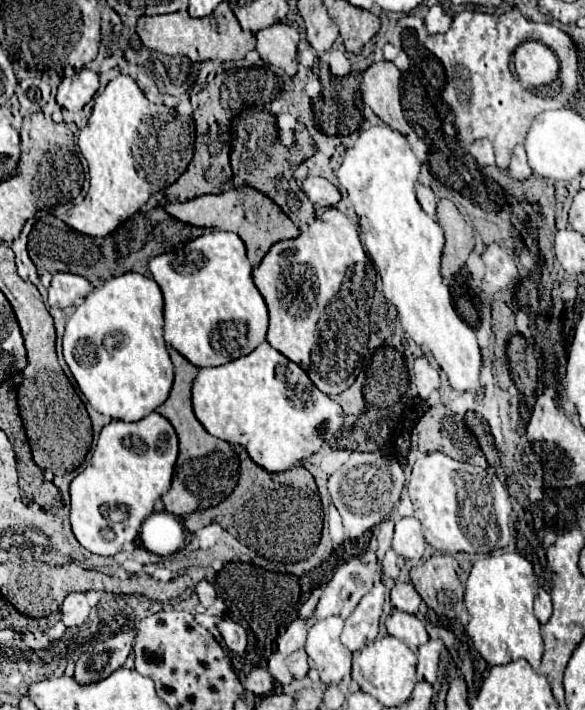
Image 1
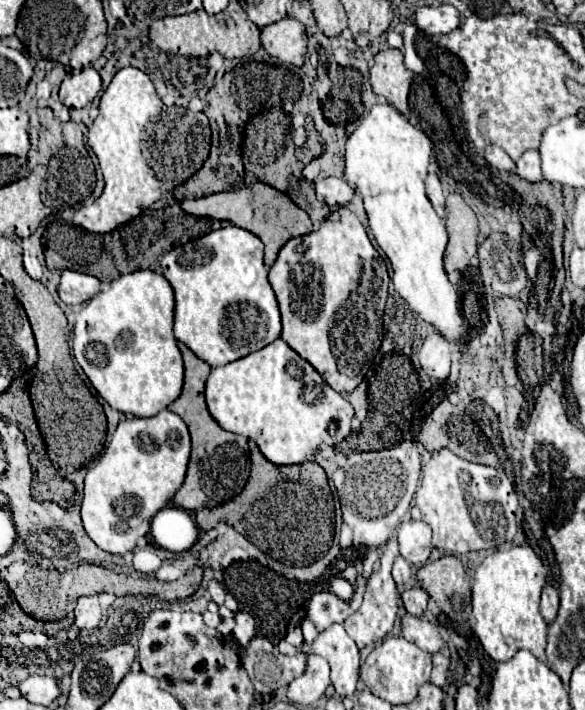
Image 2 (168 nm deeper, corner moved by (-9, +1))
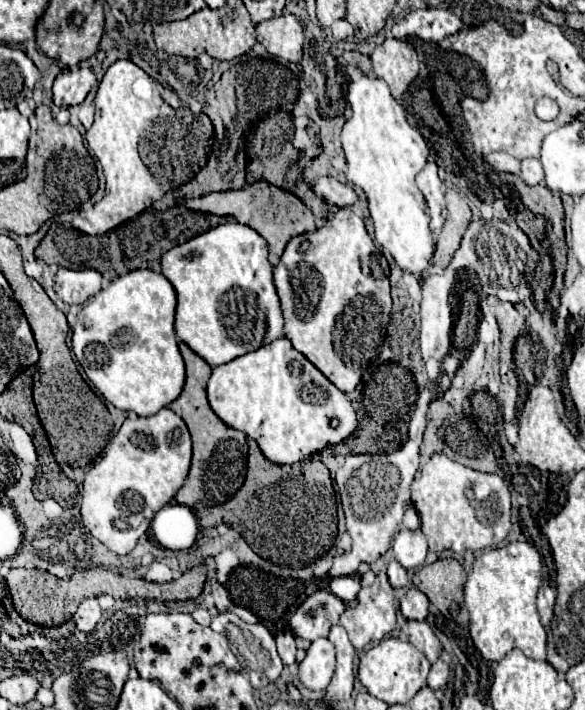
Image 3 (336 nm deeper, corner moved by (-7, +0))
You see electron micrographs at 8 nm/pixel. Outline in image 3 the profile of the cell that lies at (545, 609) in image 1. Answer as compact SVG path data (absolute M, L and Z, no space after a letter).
M542 585L538 591L538 613L540 613L542 625L548 625L552 621L554 599L556 599L556 589L550 585Z

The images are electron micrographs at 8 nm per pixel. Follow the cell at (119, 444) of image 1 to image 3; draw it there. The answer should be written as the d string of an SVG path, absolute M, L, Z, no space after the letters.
M164 407L150 417L138 417L134 413L128 413L120 431L106 445L106 455L84 477L82 521L90 531L90 535L118 555L130 553L138 537L148 531L156 511L168 505L174 499L176 491L184 485L190 469L190 457L192 457L190 433L182 417L178 417L172 409Z

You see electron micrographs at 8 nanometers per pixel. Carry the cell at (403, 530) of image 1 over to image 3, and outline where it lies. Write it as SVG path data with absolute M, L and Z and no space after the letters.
M402 529L392 543L392 551L404 569L418 569L424 565L428 553L427 539L422 531Z

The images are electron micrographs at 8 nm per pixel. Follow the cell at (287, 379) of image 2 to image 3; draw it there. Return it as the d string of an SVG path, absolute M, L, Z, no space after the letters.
M280 337L270 345L262 345L262 349L254 353L236 357L230 363L214 367L208 383L208 401L212 411L226 425L252 437L262 449L264 457L278 465L298 463L304 457L324 449L326 445L336 445L352 435L358 425L350 399L338 387L334 387L300 351L296 351L286 337Z

